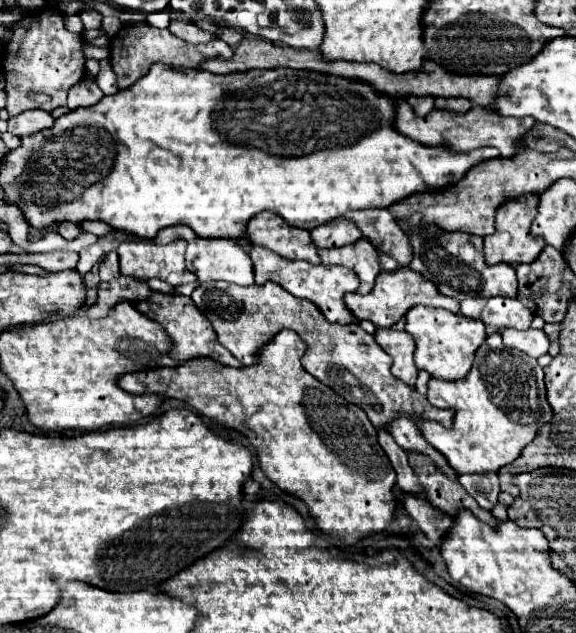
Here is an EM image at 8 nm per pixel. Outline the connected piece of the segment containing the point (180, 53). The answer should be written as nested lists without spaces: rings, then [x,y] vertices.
[[[135,23],[123,27],[115,37],[109,39],[109,51],[111,51],[111,65],[119,81],[119,89],[127,89],[129,85],[133,85],[135,79],[145,75],[153,63],[165,63],[173,67],[199,67],[199,61],[203,61],[205,57],[227,59],[229,55],[233,55],[231,47],[221,39],[209,41],[207,45],[193,45],[175,37],[167,29],[157,29],[147,23]]]

